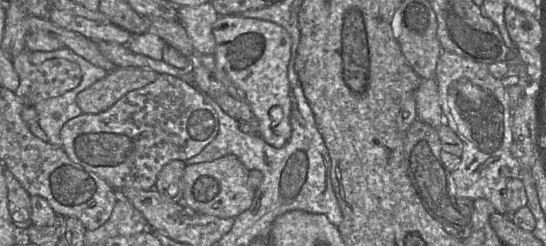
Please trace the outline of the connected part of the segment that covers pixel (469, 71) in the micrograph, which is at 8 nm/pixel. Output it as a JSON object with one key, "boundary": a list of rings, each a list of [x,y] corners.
{"boundary":[[[442,50],[437,62],[435,80],[446,125],[463,144],[461,161],[451,172],[455,197],[486,199],[494,206],[495,212],[508,216],[503,191],[509,179],[519,178],[521,167],[511,153],[512,109],[507,98],[507,88],[501,79],[490,73],[488,65]]]}

